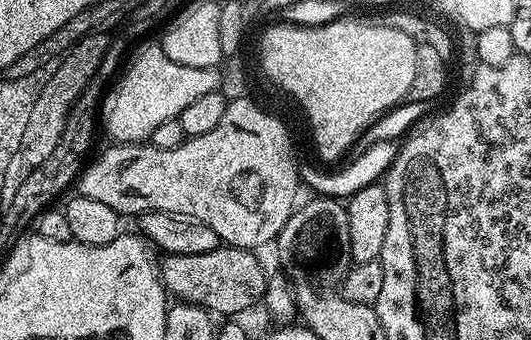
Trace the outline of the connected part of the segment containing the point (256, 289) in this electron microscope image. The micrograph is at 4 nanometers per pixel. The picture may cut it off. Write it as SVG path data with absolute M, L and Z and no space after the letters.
M219 247L212 251L206 251L204 255L176 255L171 253L163 256L160 261L162 287L171 298L188 305L198 305L214 315L217 313L242 313L245 309L252 308L257 301L259 304L266 296L268 273L262 270L258 256L257 252L249 249L231 249L229 247Z

